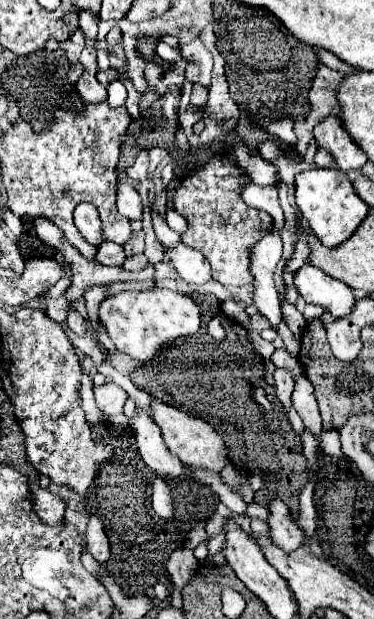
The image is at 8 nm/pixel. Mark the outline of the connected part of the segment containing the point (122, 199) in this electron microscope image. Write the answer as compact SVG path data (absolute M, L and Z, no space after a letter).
M118 183L118 195L116 195L116 207L118 211L128 217L130 221L142 221L144 205L138 195L138 191L128 183Z

